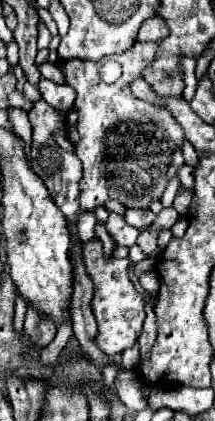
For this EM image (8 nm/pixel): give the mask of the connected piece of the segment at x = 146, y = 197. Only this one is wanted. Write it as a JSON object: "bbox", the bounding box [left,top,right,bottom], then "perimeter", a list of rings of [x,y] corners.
{"bbox":[66,42,184,210],"perimeter":[[[136,42],[126,54],[116,56],[122,64],[122,76],[114,84],[106,84],[100,78],[102,62],[86,62],[86,60],[68,60],[66,62],[66,84],[76,90],[74,112],[76,118],[66,118],[66,132],[74,144],[74,154],[82,160],[82,180],[80,180],[80,206],[84,210],[94,210],[96,206],[106,204],[108,200],[118,200],[122,206],[148,208],[148,204],[162,196],[166,182],[176,176],[178,166],[184,164],[178,142],[182,142],[184,132],[172,118],[172,114],[160,106],[144,102],[136,98],[130,90],[132,80],[142,78],[142,72],[154,64],[158,52],[158,42]]]}

